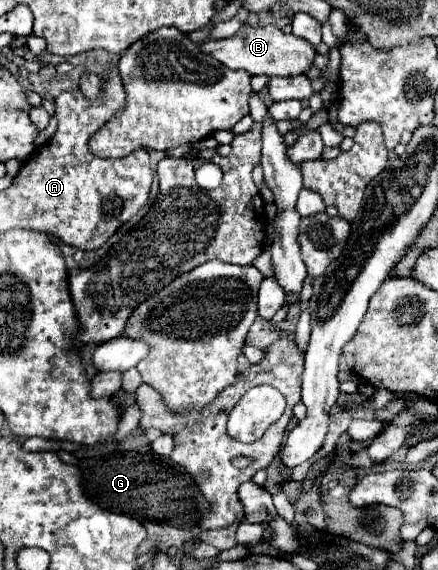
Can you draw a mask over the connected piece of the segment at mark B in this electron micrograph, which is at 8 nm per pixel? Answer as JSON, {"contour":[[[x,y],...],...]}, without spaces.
{"contour":[[[274,25],[246,27],[230,39],[216,39],[204,43],[202,51],[214,55],[228,69],[244,69],[250,75],[266,75],[266,77],[304,75],[314,65],[316,57],[316,49],[308,41],[294,35],[284,35]]]}

